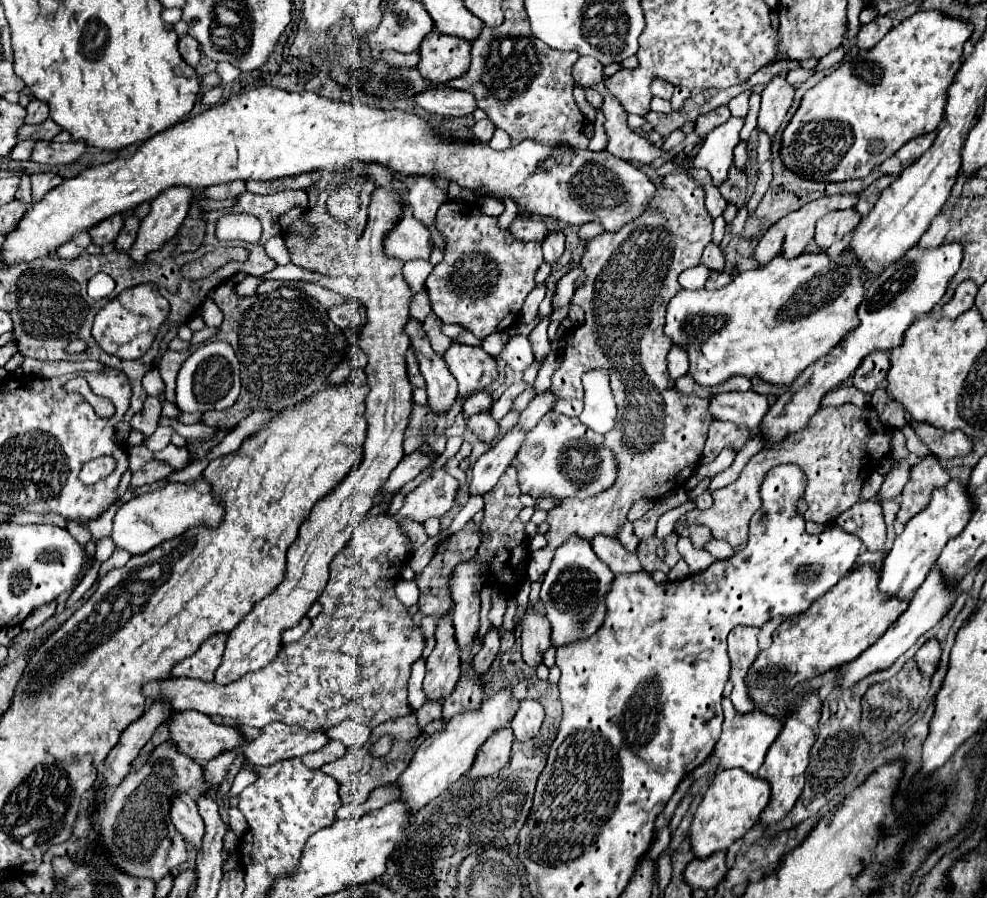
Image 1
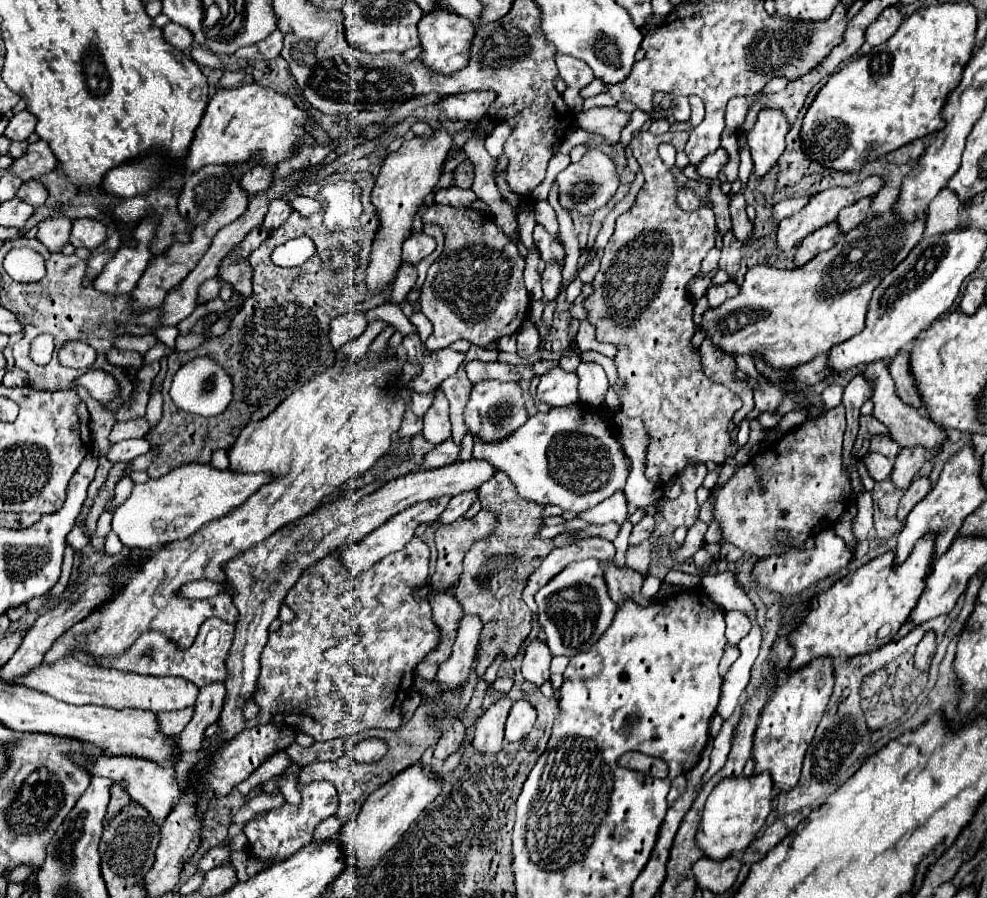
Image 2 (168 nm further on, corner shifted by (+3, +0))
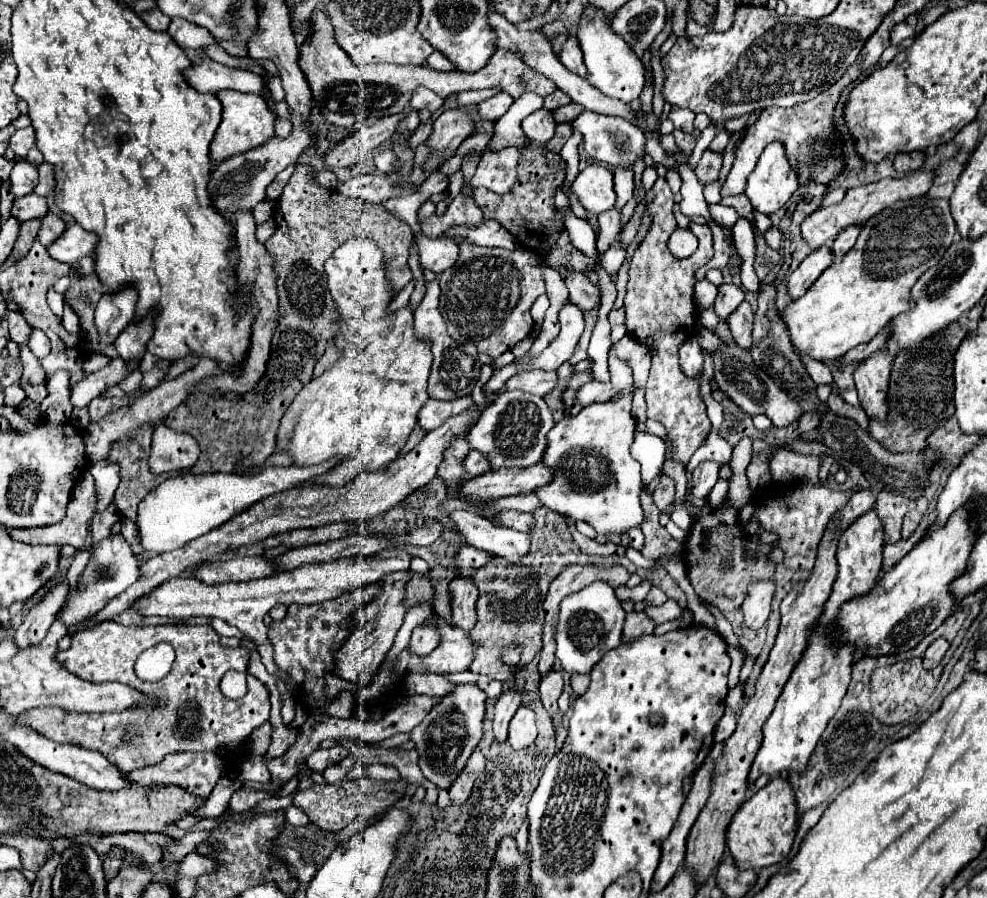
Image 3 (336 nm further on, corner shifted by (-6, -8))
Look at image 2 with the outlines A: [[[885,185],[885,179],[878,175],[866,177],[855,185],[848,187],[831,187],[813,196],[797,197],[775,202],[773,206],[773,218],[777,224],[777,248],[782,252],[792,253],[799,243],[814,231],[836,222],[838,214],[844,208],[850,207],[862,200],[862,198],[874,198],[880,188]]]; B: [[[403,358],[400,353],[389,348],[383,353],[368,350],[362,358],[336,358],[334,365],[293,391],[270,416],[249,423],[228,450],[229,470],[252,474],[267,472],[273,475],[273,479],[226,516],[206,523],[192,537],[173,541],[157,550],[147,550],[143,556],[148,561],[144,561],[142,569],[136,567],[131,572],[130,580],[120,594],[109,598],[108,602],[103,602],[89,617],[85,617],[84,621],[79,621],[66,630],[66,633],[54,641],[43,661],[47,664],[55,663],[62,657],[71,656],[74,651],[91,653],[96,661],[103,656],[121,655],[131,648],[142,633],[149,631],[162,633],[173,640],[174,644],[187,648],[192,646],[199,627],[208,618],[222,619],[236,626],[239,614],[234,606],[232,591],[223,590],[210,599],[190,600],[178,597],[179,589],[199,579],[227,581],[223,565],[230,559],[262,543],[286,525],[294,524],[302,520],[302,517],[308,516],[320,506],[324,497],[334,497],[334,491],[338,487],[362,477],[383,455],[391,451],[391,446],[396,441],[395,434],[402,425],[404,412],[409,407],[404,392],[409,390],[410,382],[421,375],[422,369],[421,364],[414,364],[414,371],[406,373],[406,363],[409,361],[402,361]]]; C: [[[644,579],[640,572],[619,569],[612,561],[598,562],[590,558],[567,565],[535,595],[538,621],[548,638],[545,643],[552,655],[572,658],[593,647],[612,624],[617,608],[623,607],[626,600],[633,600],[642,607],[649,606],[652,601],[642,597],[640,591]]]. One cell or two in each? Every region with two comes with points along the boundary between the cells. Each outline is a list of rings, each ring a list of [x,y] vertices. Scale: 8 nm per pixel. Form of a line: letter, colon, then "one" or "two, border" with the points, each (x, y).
A: two, border (811, 196), (802, 208), (778, 222)
B: one
C: two, border (601, 562), (600, 565), (604, 572), (603, 578), (609, 598), (617, 607)

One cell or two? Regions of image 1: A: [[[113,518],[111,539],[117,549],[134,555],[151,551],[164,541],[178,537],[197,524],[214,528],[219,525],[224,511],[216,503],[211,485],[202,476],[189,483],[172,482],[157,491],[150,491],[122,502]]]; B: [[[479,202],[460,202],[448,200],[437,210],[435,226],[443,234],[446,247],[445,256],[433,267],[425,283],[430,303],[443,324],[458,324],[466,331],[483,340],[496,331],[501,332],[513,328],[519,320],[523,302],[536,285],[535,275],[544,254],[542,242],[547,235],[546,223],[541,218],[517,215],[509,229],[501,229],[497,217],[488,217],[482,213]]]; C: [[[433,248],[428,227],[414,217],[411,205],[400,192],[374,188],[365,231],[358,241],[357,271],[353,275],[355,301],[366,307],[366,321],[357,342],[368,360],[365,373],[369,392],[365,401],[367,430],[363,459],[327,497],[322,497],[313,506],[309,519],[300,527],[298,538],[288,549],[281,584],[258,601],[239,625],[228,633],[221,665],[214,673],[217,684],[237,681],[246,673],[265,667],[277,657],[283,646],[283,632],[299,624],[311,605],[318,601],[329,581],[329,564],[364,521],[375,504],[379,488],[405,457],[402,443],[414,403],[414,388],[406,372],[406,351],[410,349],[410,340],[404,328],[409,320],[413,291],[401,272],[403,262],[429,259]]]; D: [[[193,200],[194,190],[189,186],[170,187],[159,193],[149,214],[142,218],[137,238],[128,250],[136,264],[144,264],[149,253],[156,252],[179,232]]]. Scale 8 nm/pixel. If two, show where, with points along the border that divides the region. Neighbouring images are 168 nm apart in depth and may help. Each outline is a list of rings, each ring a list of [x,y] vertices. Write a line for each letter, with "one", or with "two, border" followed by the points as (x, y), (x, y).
A: one
B: two, border (507, 230), (521, 240), (538, 240), (541, 242)
C: two, border (404, 199), (395, 223), (383, 238), (383, 250), (402, 262)
D: one

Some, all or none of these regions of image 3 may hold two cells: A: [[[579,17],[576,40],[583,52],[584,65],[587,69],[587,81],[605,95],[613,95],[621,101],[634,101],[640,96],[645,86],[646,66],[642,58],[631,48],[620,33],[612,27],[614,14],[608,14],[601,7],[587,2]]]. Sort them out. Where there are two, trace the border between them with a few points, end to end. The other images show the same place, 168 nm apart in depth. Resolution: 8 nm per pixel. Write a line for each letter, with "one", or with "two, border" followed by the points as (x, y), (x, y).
A: one

